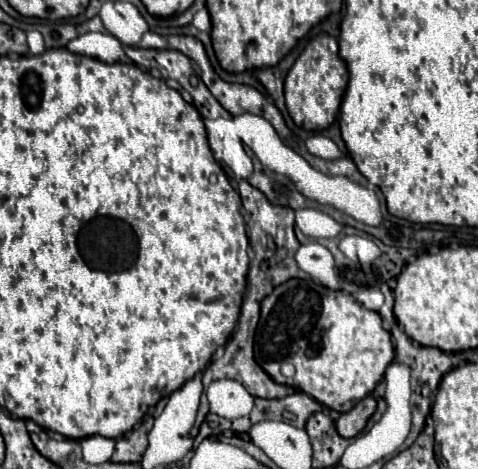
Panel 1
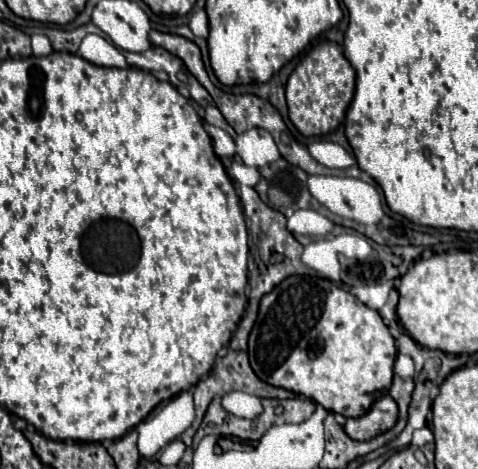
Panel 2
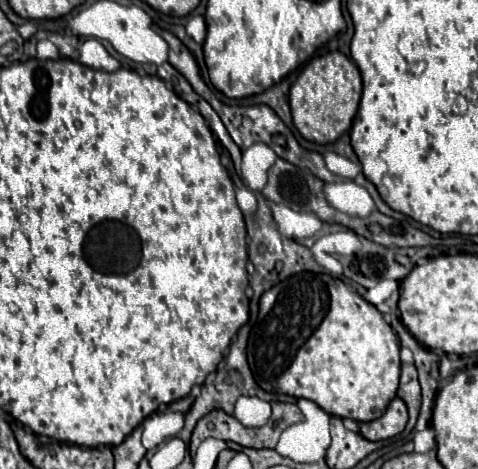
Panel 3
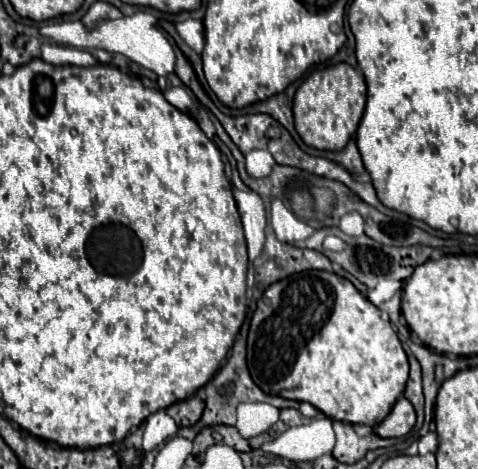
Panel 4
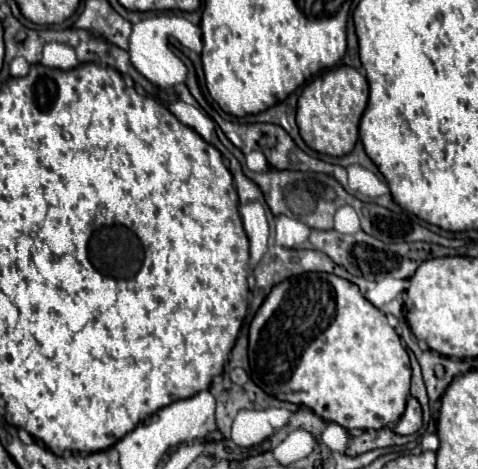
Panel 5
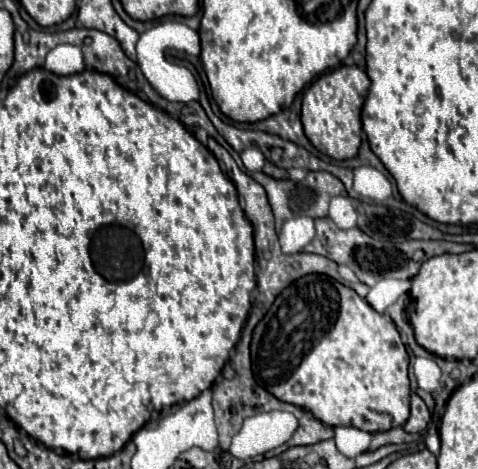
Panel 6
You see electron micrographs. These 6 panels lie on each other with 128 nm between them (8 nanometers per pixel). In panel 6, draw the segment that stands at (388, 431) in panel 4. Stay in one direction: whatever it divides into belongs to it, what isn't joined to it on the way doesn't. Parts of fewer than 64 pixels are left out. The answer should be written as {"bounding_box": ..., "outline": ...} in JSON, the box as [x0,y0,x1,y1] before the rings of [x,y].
{"bounding_box":[402,394,430,432],"outline":[[[412,394],[412,402],[410,402],[410,418],[408,422],[402,426],[406,432],[422,432],[426,428],[430,420],[430,412],[424,404],[424,400],[416,394]]]}

